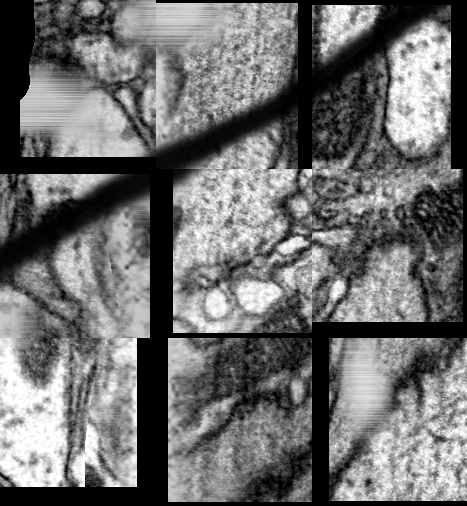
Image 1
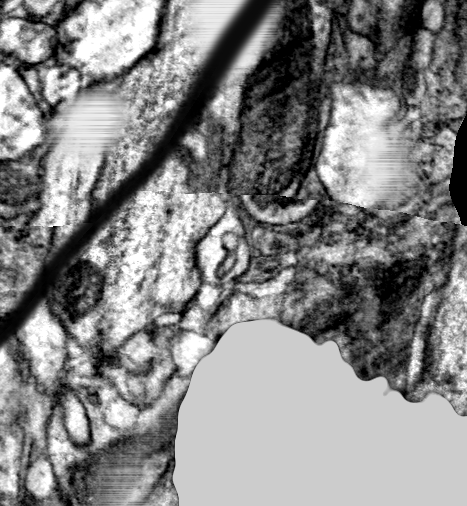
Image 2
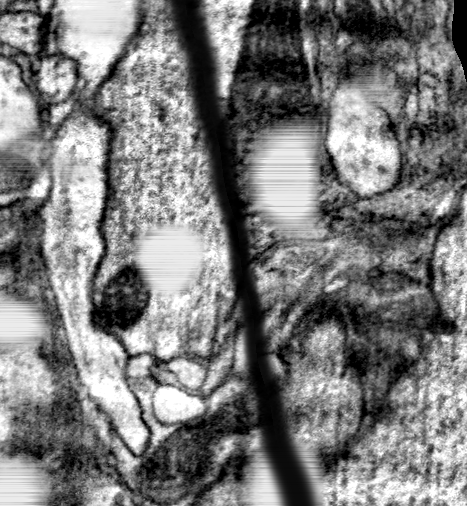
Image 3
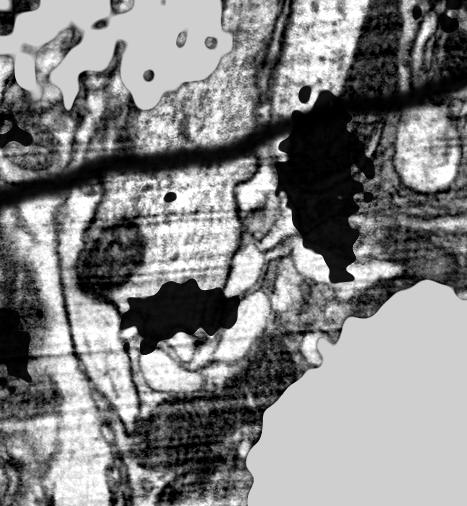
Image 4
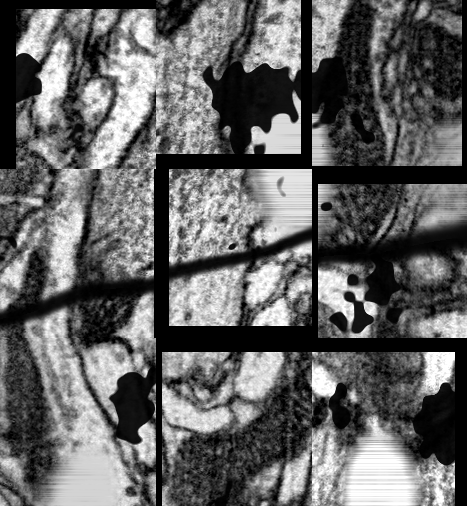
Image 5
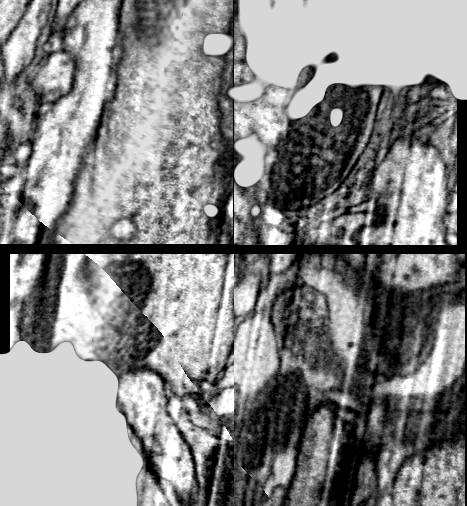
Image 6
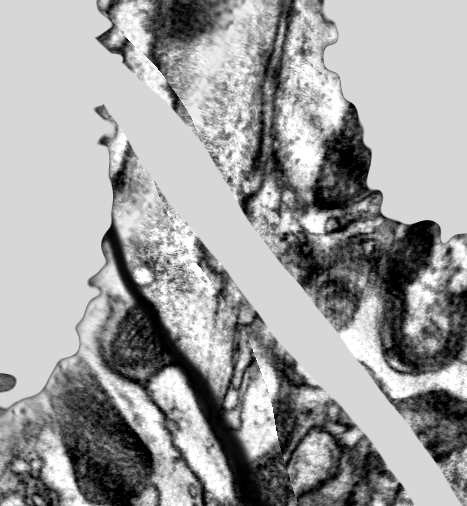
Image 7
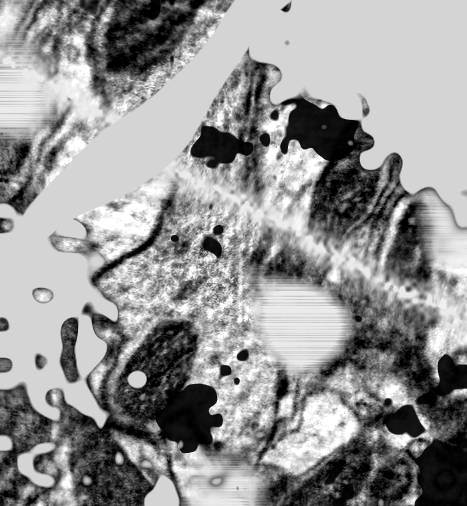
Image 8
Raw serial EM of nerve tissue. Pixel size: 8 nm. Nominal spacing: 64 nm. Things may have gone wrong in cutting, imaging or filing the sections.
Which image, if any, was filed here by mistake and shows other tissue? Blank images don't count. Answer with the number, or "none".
none

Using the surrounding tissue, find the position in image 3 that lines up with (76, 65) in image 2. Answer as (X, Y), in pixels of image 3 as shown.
(71, 46)

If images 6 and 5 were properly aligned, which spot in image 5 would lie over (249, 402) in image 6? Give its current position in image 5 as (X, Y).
(260, 424)

